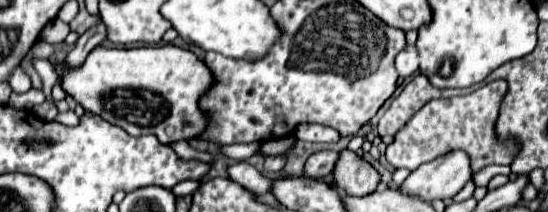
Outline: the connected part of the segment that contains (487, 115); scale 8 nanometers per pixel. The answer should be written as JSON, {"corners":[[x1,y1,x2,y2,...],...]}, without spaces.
{"corners":[[504,79,492,81,466,97,452,99,434,99,426,103,414,119,410,119,402,131,396,133,394,141,386,147,386,159,394,167,406,167,414,171,418,165,440,157,450,151,464,151,472,157,472,175,476,175,486,165,510,165,514,159,514,151,506,145,498,145,494,135,496,109,500,107,504,95,508,91,508,83]]}

